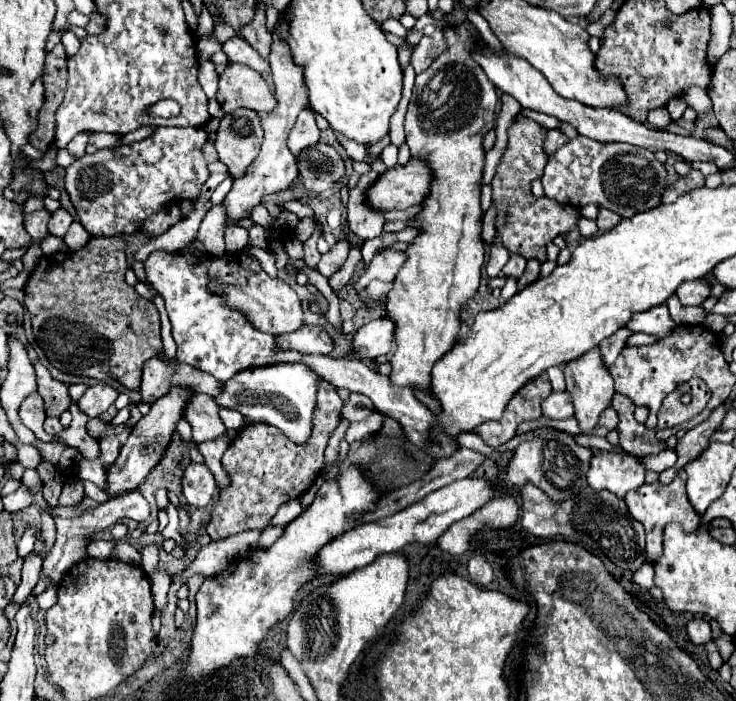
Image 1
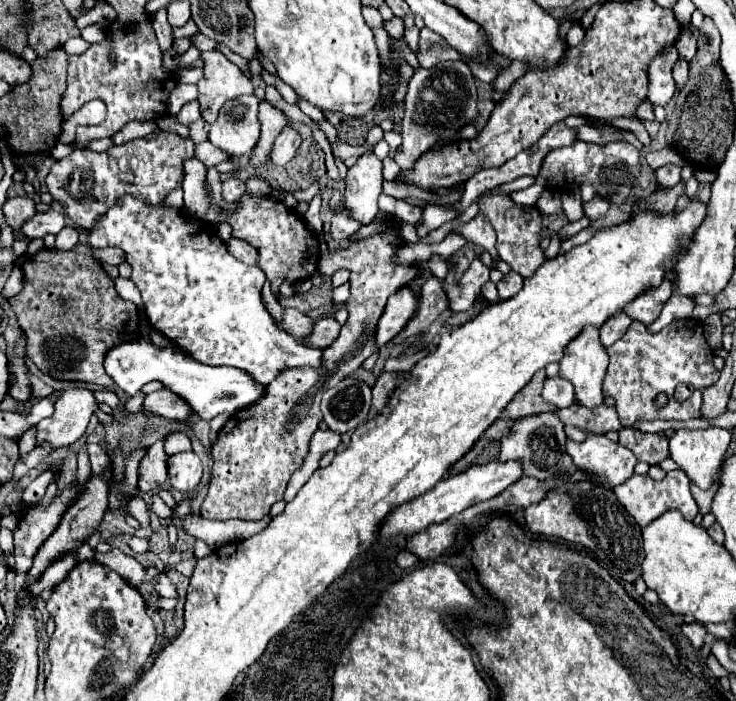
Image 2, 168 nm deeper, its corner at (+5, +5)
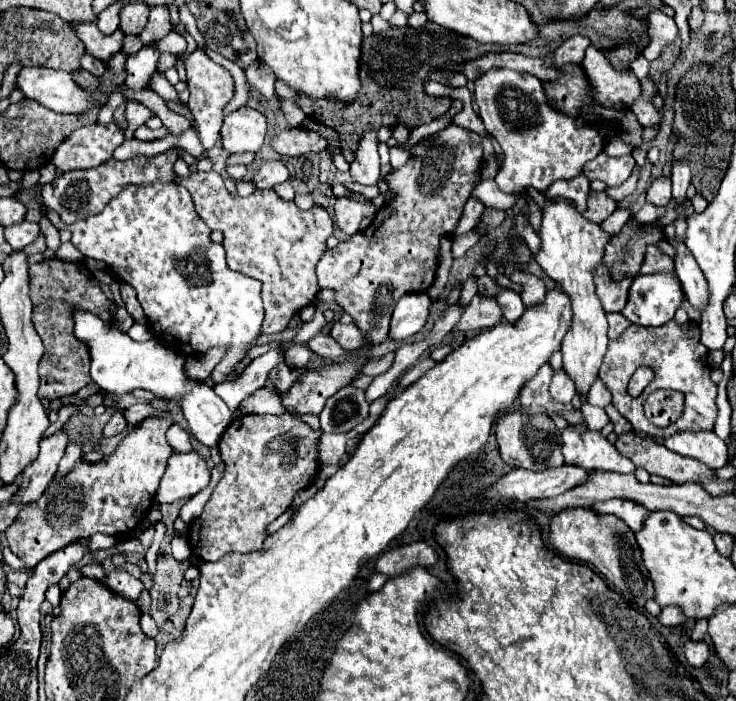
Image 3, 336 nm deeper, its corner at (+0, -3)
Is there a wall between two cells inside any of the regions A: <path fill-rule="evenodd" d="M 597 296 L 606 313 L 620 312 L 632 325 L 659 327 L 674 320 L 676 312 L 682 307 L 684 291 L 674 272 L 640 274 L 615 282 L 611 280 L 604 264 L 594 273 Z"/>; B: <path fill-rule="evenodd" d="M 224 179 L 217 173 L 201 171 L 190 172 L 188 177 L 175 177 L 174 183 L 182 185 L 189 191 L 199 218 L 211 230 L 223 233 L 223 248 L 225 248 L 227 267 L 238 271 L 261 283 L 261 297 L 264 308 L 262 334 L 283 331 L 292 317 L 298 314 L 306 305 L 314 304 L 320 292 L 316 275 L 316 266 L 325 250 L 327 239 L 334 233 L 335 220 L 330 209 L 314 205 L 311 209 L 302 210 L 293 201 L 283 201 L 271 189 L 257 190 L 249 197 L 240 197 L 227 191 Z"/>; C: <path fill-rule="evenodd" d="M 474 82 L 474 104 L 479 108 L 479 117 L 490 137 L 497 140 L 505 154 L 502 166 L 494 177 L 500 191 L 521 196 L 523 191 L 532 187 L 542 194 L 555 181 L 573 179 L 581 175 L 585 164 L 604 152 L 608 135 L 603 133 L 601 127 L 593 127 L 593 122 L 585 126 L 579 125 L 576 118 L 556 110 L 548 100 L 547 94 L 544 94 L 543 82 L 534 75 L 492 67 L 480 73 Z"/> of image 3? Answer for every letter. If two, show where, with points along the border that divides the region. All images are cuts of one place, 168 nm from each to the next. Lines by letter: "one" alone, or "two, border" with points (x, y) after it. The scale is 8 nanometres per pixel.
A: two, border (632, 278), (625, 305), (620, 312)
B: one
C: one

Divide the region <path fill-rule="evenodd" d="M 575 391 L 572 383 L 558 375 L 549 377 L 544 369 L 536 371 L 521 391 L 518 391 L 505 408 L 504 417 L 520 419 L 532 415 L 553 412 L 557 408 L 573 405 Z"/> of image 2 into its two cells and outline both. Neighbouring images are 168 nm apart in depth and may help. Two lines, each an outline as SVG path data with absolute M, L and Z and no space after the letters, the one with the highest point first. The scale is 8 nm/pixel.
M544 369L536 371L530 380L521 391L518 391L505 408L504 417L509 419L520 419L532 415L553 412L557 407L545 403L541 397L544 380L547 379L547 374Z
M558 375L555 377L547 376L544 380L541 391L543 401L557 408L565 408L573 405L575 401L575 391L572 383Z

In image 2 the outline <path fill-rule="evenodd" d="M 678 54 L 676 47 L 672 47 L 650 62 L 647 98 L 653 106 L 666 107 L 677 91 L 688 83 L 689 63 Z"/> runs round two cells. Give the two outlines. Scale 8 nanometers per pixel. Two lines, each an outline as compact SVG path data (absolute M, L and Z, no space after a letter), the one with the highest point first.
M676 47L662 51L649 67L648 101L653 106L666 107L677 93L677 86L673 78L673 67L679 55Z
M678 58L678 61L676 61L676 64L674 64L673 67L673 78L674 82L677 86L677 90L682 89L686 83L688 83L688 70L689 65L688 61L686 59Z

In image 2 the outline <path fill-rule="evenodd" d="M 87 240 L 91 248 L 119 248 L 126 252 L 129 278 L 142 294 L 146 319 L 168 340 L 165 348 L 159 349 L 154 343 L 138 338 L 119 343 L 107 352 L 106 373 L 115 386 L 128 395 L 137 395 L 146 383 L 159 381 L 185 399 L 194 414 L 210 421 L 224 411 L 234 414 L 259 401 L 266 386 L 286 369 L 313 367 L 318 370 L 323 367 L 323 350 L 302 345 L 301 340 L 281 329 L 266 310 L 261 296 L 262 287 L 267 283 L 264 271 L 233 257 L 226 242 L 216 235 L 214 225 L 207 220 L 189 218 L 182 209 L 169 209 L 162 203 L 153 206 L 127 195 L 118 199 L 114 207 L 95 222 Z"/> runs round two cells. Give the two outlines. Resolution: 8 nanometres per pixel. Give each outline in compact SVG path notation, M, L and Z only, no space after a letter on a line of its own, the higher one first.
M127 195L118 199L114 207L95 222L87 240L91 248L119 248L126 252L129 278L142 294L149 325L200 363L237 367L247 371L259 386L269 385L286 369L313 367L318 370L323 367L323 350L302 345L301 340L281 329L266 310L261 296L262 287L267 283L264 271L233 257L226 242L216 235L214 225L207 220L189 218L182 209L169 209L162 203L153 206Z
M143 338L119 343L106 354L104 368L107 375L115 382L115 386L128 395L141 392L142 386L148 382L159 381L164 387L174 391L179 398L185 399L193 413L210 421L222 412L234 414L242 408L250 407L259 401L266 392L266 386L259 386L255 378L247 371L237 367L210 366L187 355L174 342L168 342L165 348L159 349L152 342Z

